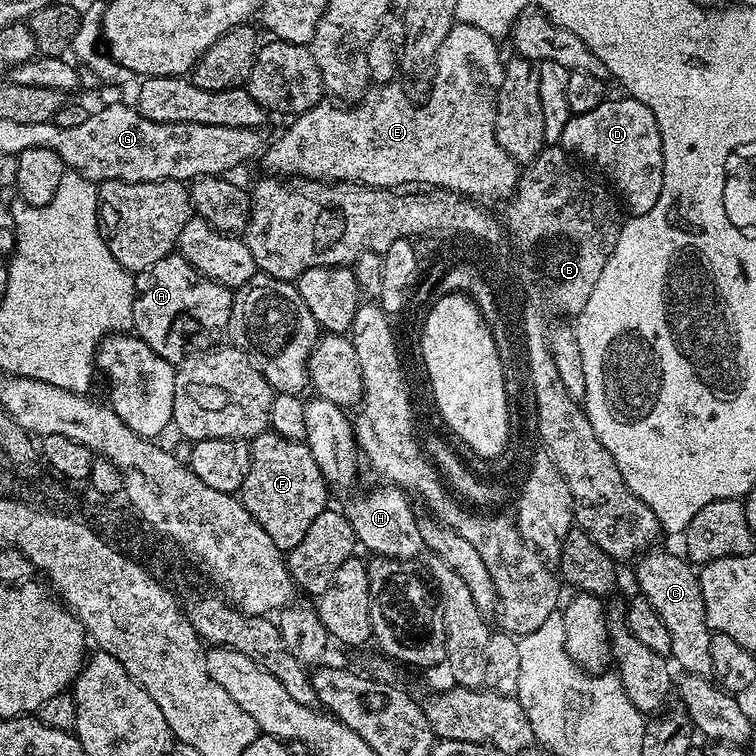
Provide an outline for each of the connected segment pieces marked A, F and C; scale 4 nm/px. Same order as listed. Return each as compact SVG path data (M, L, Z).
M168 257L154 262L145 272L139 273L135 277L136 297L134 298L134 325L135 335L154 350L162 358L175 361L178 356L178 350L175 346L166 344L166 332L176 316L176 312L192 310L192 316L198 320L204 320L206 324L228 324L230 314L232 313L233 289L227 288L226 285L218 283L216 280L206 278L190 262L184 264L184 284L180 284L180 272L176 272L176 260L170 260Z
M269 430L263 432L261 436L253 436L250 447L252 449L250 470L238 493L239 499L244 501L244 509L256 519L258 526L262 526L266 534L270 534L274 546L278 546L281 552L287 554L294 546L298 546L298 542L302 542L302 538L306 538L306 530L310 530L314 518L318 518L318 514L322 514L329 507L329 483L320 473L318 464L304 442L287 440L277 432Z
M649 550L635 561L639 595L646 597L654 610L658 610L658 618L666 622L666 630L670 630L670 656L674 664L676 659L675 667L690 676L711 677L710 638L713 631L706 623L706 606L702 602L697 569L683 555L656 551Z

